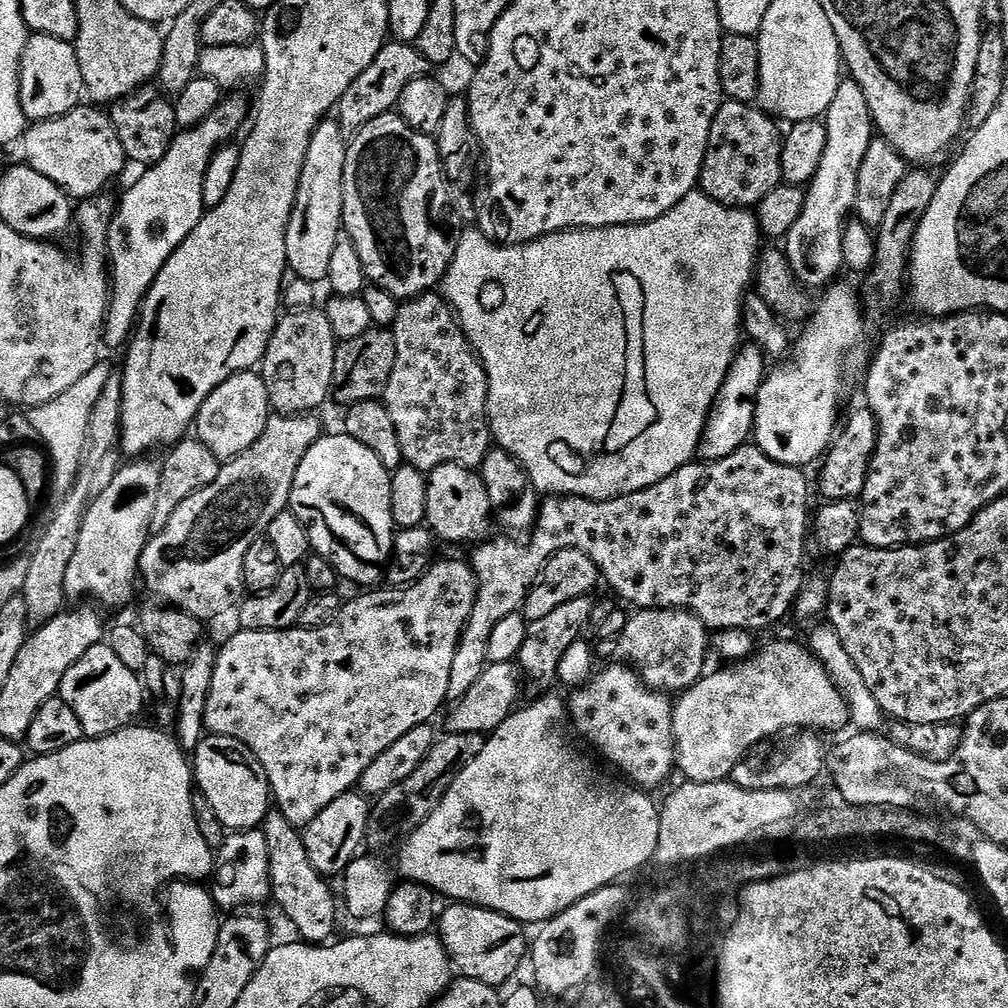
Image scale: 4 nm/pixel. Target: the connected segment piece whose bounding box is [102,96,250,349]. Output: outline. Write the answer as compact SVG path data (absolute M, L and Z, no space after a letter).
M242 97L221 99L220 105L201 124L177 131L164 157L158 163L145 167L132 188L125 190L124 197L119 197L108 231L110 295L108 319L104 322L102 337L105 349L123 349L132 339L148 287L162 266L166 266L170 254L186 242L190 230L198 226L205 214L202 182L206 182L206 166L210 166L210 158L233 139L232 135L240 127L245 127L249 116L250 104Z

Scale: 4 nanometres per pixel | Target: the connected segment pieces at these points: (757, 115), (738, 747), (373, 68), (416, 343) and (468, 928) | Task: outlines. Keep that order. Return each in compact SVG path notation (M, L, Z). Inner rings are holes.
M725 99L721 103L718 114L714 118L714 122L710 126L710 138L706 146L706 154L702 162L702 170L700 171L700 182L698 185L699 191L705 192L714 202L718 202L727 208L743 208L745 210L755 209L758 202L762 202L762 198L766 198L766 194L770 194L770 190L774 190L782 183L784 175L782 174L782 128L779 123L767 112L752 104L743 104L742 102L734 102L730 99Z
M776 640L773 644L763 644L761 643L748 659L729 663L727 666L724 666L721 672L709 671L707 674L701 676L700 681L693 688L687 689L675 701L672 710L672 734L676 739L676 768L678 772L684 775L683 779L685 781L697 784L698 782L714 782L715 780L729 779L734 766L742 763L745 757L747 757L744 755L755 744L760 744L767 736L776 736L779 732L786 731L787 728L800 728L796 730L820 730L816 728L825 728L826 731L832 732L835 728L840 728L843 724L847 725L849 723L848 703L844 701L842 694L834 686L834 682L830 682L830 674L826 674L822 662L812 651L805 647L803 643L800 643L801 645L795 644L792 640Z
M385 43L384 48L378 50L374 62L370 62L370 66L366 66L366 70L362 70L354 82L350 82L350 90L342 94L340 103L336 105L334 116L340 129L346 134L355 134L362 126L366 126L366 122L393 111L399 105L402 90L406 90L408 83L417 76L429 75L429 72L426 58L422 58L412 44Z
M435 291L426 292L401 303L398 318L392 323L390 331L396 357L382 403L386 410L390 410L394 430L398 430L398 446L402 446L407 467L425 474L443 464L479 469L493 443L492 430L488 426L488 379L484 364L466 338L456 313L443 295Z
M452 902L447 906L449 908L445 912L443 909L438 916L438 935L451 967L470 980L493 986L507 985L520 963L523 960L525 963L530 948L529 937L524 937L525 925L501 912L479 908L477 904Z

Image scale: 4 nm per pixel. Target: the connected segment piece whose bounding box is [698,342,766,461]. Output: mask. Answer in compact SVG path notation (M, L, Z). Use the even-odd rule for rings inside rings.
M751 342L741 343L736 349L736 357L726 374L712 409L708 412L708 421L700 439L698 456L701 461L727 458L734 450L745 447L753 439L756 427L756 399L766 375L766 357L758 345Z

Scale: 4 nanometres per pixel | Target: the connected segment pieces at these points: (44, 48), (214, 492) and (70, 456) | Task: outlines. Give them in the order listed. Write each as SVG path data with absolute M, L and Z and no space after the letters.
M29 35L20 63L22 114L26 114L30 122L58 118L70 110L81 107L84 91L84 79L78 66L75 43L62 38Z
M312 414L303 416L273 415L266 422L266 430L240 456L235 456L221 467L218 478L206 490L198 490L166 522L166 530L155 533L142 550L139 579L153 592L157 601L178 608L181 612L189 612L201 622L207 622L211 616L220 616L239 605L245 595L242 578L242 562L246 558L246 550L254 546L254 542L267 533L270 522L278 518L280 512L288 508L288 499L294 486L294 474L306 458L306 450L314 446L314 442L322 435L317 417Z
M98 362L84 377L78 378L78 382L74 382L74 386L66 390L66 394L58 394L58 398L27 413L28 420L40 435L39 443L46 449L46 455L51 464L51 491L63 494L72 489L80 464L84 460L84 449L88 447L90 413L94 410L94 405L98 402L106 382L113 375L113 369L108 369L104 362Z

